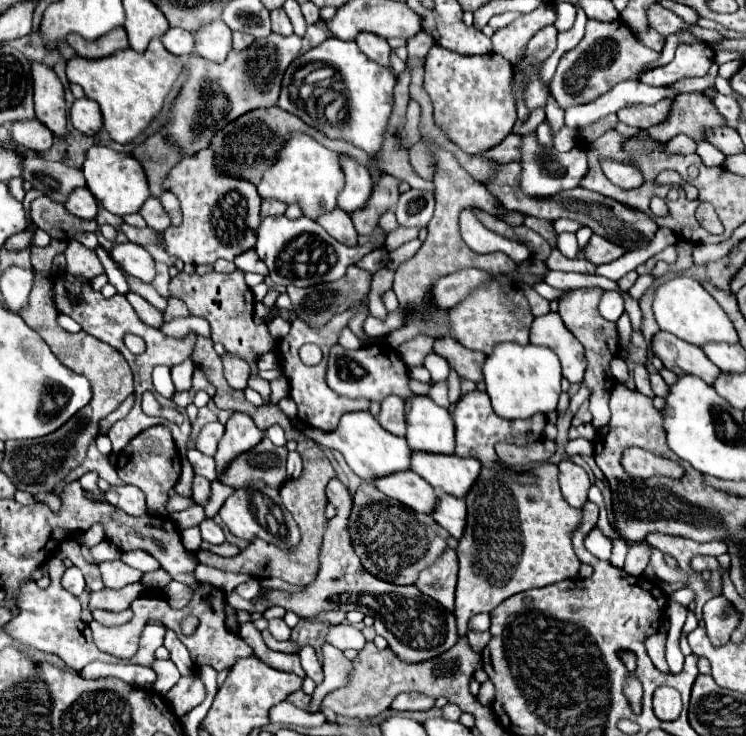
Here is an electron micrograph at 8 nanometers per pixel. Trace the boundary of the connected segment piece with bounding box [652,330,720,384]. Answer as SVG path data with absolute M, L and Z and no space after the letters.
M662 330L656 332L652 338L652 352L676 376L680 376L682 372L696 374L706 384L712 384L720 374L720 370L706 358L706 354L698 346L688 344Z

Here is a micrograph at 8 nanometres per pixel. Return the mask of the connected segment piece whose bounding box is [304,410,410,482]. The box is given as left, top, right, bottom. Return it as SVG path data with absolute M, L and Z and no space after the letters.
M368 410L344 414L340 418L340 424L332 432L306 428L304 436L330 450L338 450L344 456L344 460L348 462L348 466L366 482L370 482L378 476L386 476L386 474L410 468L410 446L406 444L406 438L394 436L388 430L384 430Z

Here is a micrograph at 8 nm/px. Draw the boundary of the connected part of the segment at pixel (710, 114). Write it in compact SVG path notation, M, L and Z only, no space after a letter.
M678 94L674 100L672 114L660 126L650 128L650 136L658 142L668 142L678 134L688 134L692 140L704 138L704 128L724 126L716 108L702 94Z

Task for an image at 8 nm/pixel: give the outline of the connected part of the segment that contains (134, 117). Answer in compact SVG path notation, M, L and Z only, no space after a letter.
M158 38L150 40L146 52L134 52L132 48L122 54L110 54L102 62L86 62L86 58L72 56L66 66L66 76L72 84L84 88L86 98L100 104L104 116L104 128L110 138L128 144L150 124L150 120L162 110L162 102L168 96L174 80L180 76L184 64L180 56L170 54Z

